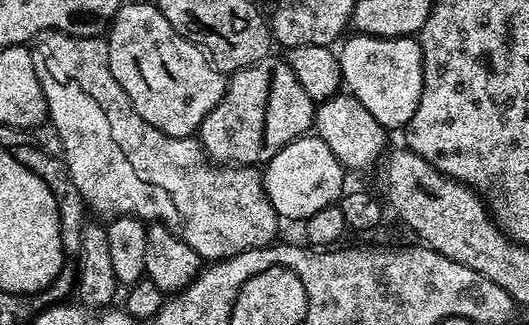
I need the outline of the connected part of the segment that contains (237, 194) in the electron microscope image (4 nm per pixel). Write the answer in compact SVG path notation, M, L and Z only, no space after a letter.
M59 29L42 31L35 36L29 50L47 102L50 126L55 128L63 147L61 158L67 164L69 177L73 185L77 185L84 204L106 217L136 215L144 221L164 223L203 261L232 259L234 255L266 248L272 242L270 239L275 230L281 226L281 220L263 188L262 174L251 165L238 169L213 165L198 138L169 137L161 133L161 129L146 123L135 112L125 89L117 85L109 69L106 42L102 38L78 39L75 35L63 34L67 33Z

